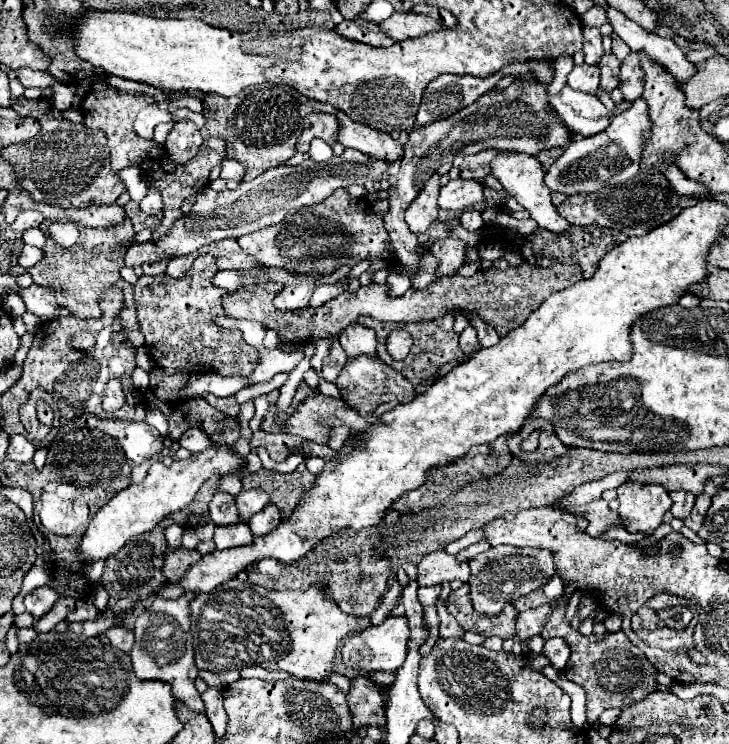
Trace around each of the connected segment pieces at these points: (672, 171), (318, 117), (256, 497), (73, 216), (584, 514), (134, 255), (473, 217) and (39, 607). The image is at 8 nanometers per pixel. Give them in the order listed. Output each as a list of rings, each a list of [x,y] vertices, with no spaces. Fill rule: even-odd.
[[[674,166],[668,168],[666,176],[668,176],[672,188],[674,188],[678,194],[682,194],[682,196],[700,196],[700,194],[710,194],[710,190],[704,188],[704,184],[696,184],[694,180],[688,180],[688,178],[686,178],[678,168],[674,168]]]
[[[308,114],[304,118],[302,136],[296,144],[298,152],[308,152],[312,138],[322,138],[326,144],[334,144],[338,134],[338,120],[334,114]]]
[[[242,490],[236,496],[236,506],[238,506],[238,512],[244,520],[248,520],[256,512],[260,512],[268,502],[270,502],[270,498],[264,490]]]
[[[118,204],[88,206],[82,210],[58,210],[58,220],[74,220],[86,228],[108,228],[124,220],[124,208]]]
[[[594,500],[586,506],[580,506],[580,508],[574,508],[574,510],[568,510],[564,508],[566,512],[574,514],[574,516],[580,516],[580,518],[586,518],[588,520],[588,526],[586,526],[586,534],[590,536],[600,536],[608,526],[612,524],[620,524],[622,526],[622,520],[618,518],[618,512],[612,512],[608,508],[608,502],[606,500]]]
[[[344,150],[342,156],[332,156],[328,162],[322,162],[322,164],[318,164],[314,160],[306,160],[300,166],[276,166],[276,168],[270,168],[268,172],[260,174],[258,178],[254,178],[250,182],[240,182],[236,190],[214,192],[210,186],[206,186],[202,192],[196,194],[196,202],[194,202],[192,210],[188,214],[182,214],[182,218],[178,218],[172,228],[159,241],[132,244],[125,254],[124,264],[134,268],[134,266],[144,264],[144,262],[180,258],[180,256],[186,256],[190,252],[196,252],[198,248],[202,248],[202,246],[206,246],[210,242],[216,242],[216,240],[222,240],[222,238],[240,238],[244,234],[262,230],[262,228],[266,228],[270,224],[278,224],[292,208],[312,206],[312,204],[328,198],[336,188],[348,188],[350,184],[366,184],[368,180],[370,182],[380,182],[382,176],[386,174],[386,170],[388,170],[388,162],[384,162],[380,158],[374,160],[372,156],[362,154],[358,150]]]
[[[464,210],[464,214],[462,214],[460,220],[462,220],[462,226],[466,230],[470,230],[470,232],[476,232],[476,230],[480,230],[484,226],[482,214],[476,212],[476,210]]]
[[[42,586],[42,588],[36,588],[32,594],[28,594],[24,598],[24,606],[34,618],[42,618],[54,606],[54,602],[58,598],[60,596],[50,586]]]

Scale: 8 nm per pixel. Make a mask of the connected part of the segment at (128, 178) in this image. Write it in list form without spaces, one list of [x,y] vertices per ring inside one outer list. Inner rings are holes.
[[[136,166],[124,168],[122,172],[118,172],[118,176],[124,180],[124,184],[128,188],[128,194],[132,196],[134,202],[140,202],[146,196],[148,180],[146,180],[146,174],[140,168],[136,168]]]

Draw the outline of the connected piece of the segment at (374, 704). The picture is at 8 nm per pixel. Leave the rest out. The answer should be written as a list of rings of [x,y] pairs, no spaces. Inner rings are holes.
[[[356,676],[350,680],[350,692],[348,692],[348,708],[352,714],[352,722],[356,728],[360,726],[384,726],[386,718],[384,718],[384,708],[382,708],[382,696],[378,692],[378,686],[364,678],[364,676]]]

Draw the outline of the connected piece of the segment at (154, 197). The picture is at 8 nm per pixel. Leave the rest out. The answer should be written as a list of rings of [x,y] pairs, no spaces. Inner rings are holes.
[[[150,190],[148,196],[140,202],[140,208],[142,208],[142,212],[146,212],[146,214],[150,214],[150,216],[156,216],[156,214],[164,208],[160,192],[158,192],[158,190]]]

